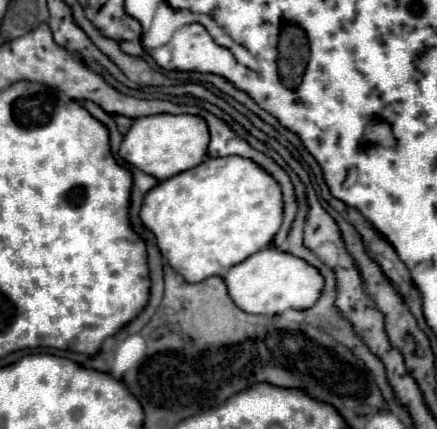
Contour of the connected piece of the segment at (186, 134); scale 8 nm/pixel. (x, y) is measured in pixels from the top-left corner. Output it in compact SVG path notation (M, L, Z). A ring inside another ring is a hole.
M150 115L136 119L130 127L130 131L124 135L124 141L118 149L118 155L140 169L146 175L156 177L158 181L166 181L182 171L188 171L202 163L206 155L206 143L208 143L208 131L206 123L194 115Z

